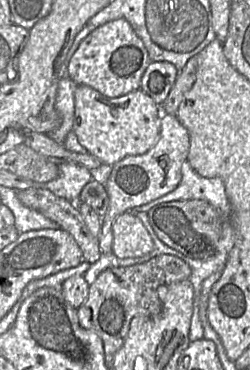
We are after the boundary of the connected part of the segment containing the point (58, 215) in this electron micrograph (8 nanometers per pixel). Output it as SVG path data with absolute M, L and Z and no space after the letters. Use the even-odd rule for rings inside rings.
M41 187L16 192L26 206L40 211L73 236L81 249L83 261L89 264L98 261L101 256L99 238L91 233L79 212L79 200L67 200Z

